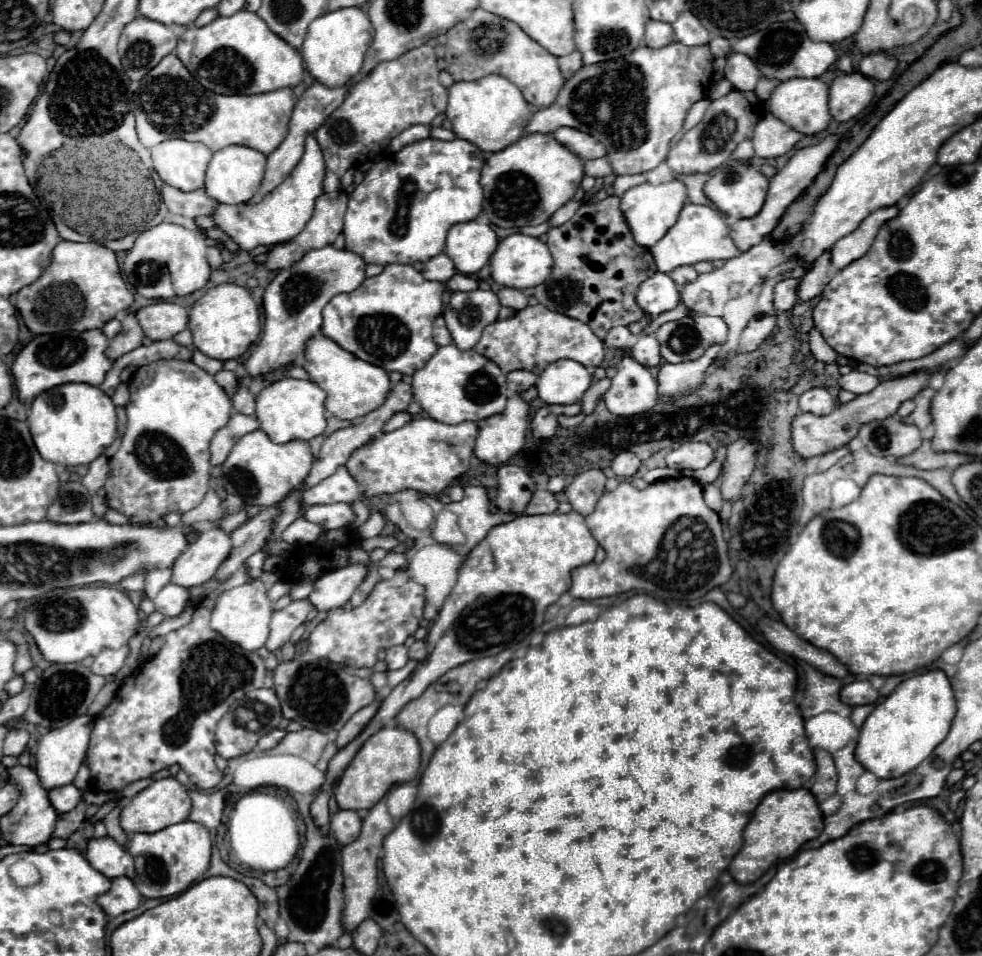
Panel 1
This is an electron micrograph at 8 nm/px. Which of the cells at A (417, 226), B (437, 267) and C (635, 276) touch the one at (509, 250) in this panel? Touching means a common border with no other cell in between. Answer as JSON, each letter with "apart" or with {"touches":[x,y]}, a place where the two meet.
{"A":"apart","B":"apart","C":{"touches":[552,264]}}

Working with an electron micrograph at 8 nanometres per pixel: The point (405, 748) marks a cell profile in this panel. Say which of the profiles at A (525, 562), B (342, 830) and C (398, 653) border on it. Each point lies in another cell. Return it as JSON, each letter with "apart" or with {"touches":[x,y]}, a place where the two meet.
{"A":{"touches":[355,755]},"B":{"touches":[350,809]},"C":"apart"}

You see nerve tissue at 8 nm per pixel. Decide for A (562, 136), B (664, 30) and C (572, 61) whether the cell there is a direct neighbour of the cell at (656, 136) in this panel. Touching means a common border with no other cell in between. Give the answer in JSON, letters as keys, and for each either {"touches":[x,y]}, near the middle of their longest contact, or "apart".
{"A":{"touches":[585,133]},"B":{"touches":[658,47]},"C":{"touches":[574,73]}}

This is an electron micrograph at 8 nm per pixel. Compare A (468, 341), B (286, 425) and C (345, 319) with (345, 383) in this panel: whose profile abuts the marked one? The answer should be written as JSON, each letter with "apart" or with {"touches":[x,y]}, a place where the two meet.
{"A":"apart","B":{"touches":[318,385]},"C":{"touches":[353,353]}}

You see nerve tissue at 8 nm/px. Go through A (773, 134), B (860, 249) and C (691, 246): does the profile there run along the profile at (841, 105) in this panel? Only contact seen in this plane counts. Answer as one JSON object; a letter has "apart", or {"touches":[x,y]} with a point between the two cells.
{"A":"apart","B":"apart","C":"apart"}

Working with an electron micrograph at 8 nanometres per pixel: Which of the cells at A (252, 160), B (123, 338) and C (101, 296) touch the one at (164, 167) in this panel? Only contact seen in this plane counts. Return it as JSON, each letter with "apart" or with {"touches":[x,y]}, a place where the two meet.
{"A":{"touches":[208,163]},"B":"apart","C":"apart"}

